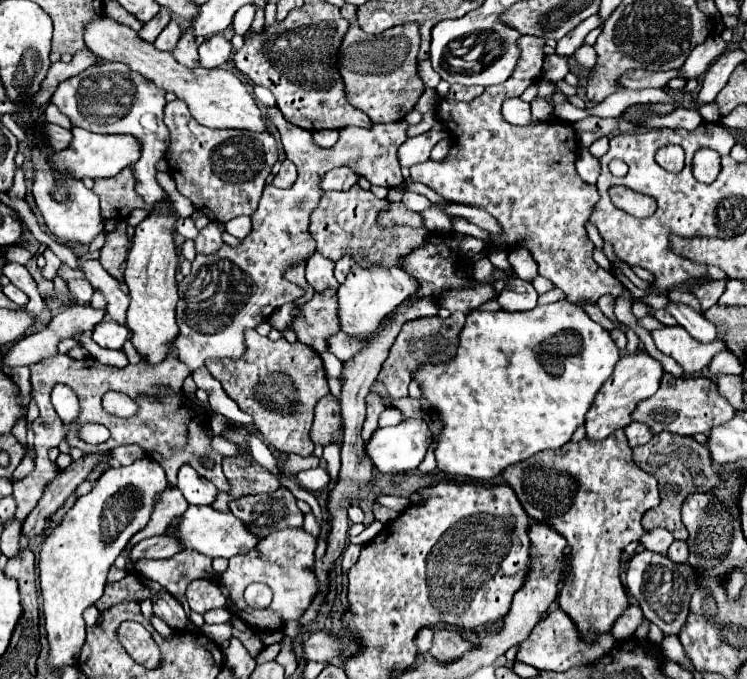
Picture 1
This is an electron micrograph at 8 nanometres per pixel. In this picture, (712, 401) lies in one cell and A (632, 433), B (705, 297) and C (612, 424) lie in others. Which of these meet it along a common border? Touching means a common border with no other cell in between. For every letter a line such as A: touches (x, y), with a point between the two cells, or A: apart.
A: touches (644, 424)
B: apart
C: touches (648, 397)

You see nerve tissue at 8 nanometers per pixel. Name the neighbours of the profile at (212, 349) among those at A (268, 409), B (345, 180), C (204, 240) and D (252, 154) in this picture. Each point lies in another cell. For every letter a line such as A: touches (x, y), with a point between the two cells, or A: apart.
A: touches (231, 358)
B: touches (333, 168)
C: touches (210, 253)
D: touches (259, 200)

